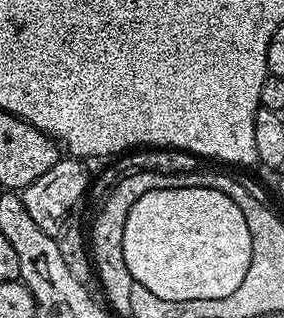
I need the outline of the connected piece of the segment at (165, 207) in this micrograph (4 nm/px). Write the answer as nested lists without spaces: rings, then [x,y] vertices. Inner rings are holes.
[[[168,187],[155,189],[151,193],[143,193],[139,201],[131,205],[131,213],[127,213],[127,221],[123,225],[123,261],[127,261],[127,269],[131,269],[131,277],[139,281],[139,285],[147,285],[155,297],[163,297],[167,301],[191,301],[192,299],[218,299],[227,297],[239,289],[243,277],[247,277],[247,269],[251,265],[251,229],[247,229],[247,217],[243,217],[243,209],[235,205],[235,201],[227,193],[219,193],[219,189],[210,187]]]

